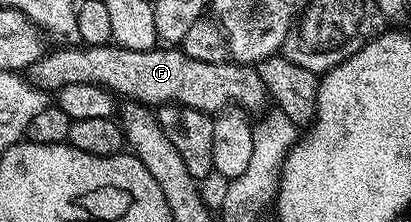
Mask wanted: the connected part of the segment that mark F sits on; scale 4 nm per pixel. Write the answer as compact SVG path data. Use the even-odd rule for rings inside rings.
M117 44L87 46L60 46L57 52L47 51L26 70L26 78L36 88L46 93L55 94L62 86L74 86L74 82L90 82L100 84L113 93L128 96L133 101L149 106L162 104L181 104L183 108L193 108L209 114L222 113L233 106L244 109L249 114L255 114L265 103L269 103L268 90L259 71L255 67L235 62L198 62L190 58L176 46L157 46L150 50L126 50Z

